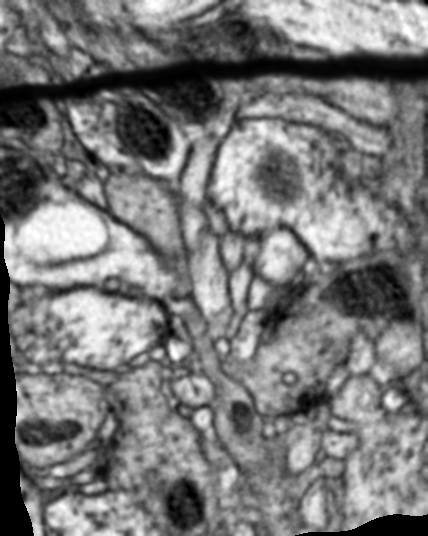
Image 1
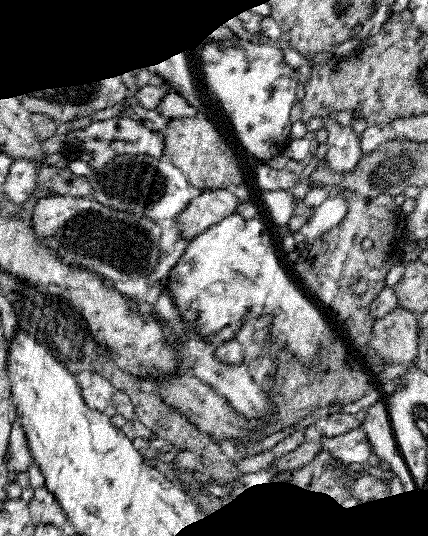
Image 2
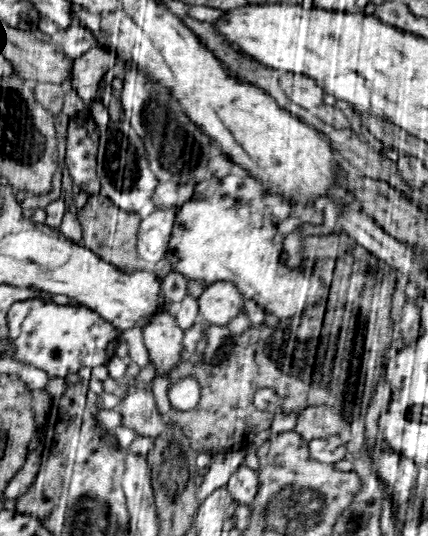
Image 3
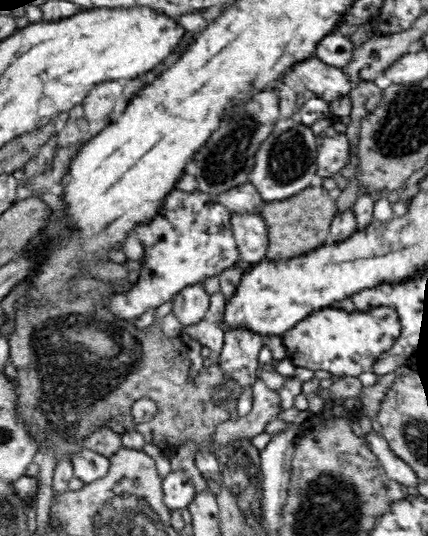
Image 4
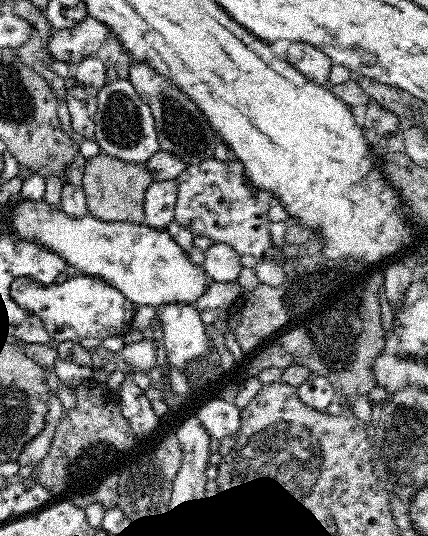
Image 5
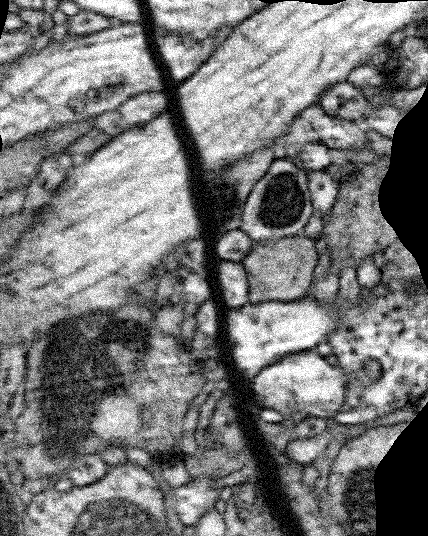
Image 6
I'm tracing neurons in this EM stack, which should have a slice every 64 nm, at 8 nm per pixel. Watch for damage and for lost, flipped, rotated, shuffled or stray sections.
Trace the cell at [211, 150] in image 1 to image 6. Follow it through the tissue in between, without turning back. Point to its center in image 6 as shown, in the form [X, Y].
[233, 289]

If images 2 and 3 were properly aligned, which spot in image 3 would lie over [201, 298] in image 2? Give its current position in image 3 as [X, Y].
[249, 198]

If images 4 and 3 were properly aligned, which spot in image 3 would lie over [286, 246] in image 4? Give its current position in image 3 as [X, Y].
[119, 252]

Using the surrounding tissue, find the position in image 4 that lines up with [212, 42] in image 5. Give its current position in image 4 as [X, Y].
[195, 81]

